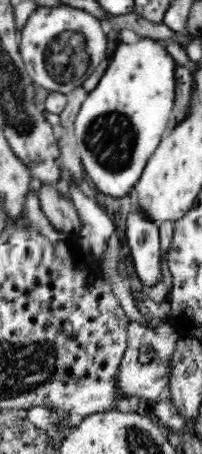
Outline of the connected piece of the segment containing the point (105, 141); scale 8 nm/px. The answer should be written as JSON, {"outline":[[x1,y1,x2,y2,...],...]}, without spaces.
{"outline":[[141,38,135,44,120,41,110,54,111,62,97,86,88,93,76,117,75,137,80,160,94,190,111,199,122,198,141,179,149,157,169,131,175,106,174,66,176,62,167,54,162,42]]}

